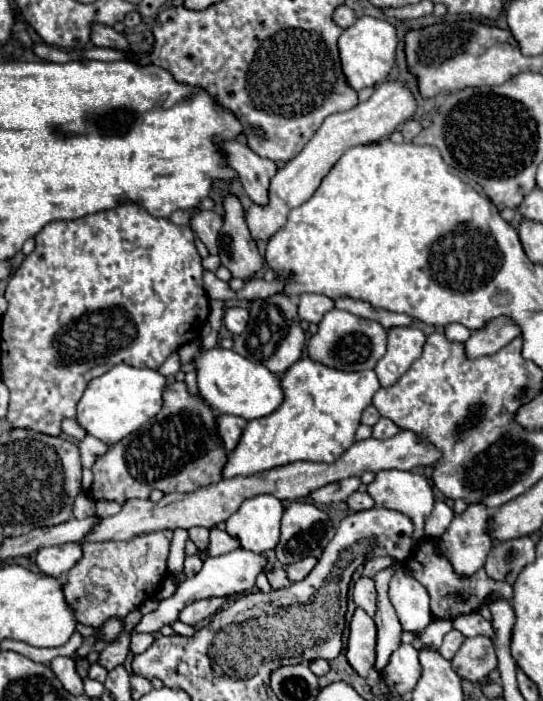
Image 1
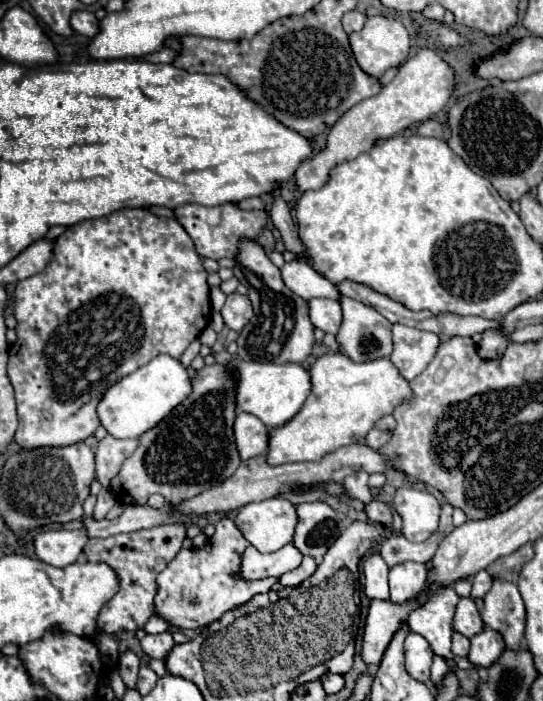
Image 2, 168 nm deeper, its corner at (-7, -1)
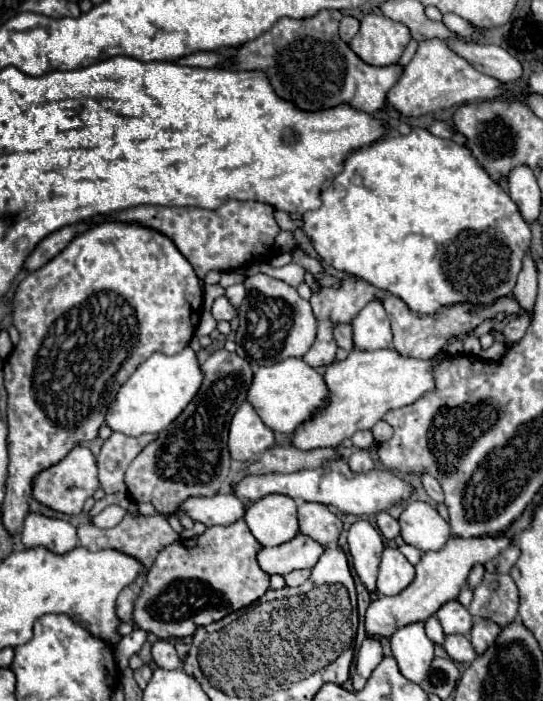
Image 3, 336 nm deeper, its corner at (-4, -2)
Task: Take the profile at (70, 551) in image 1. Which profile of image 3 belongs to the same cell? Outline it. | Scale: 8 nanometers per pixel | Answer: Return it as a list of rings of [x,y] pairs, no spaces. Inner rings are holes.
[[[27,514],[21,538],[25,548],[45,546],[55,554],[67,554],[79,542],[77,528],[71,522],[45,518],[41,514]]]

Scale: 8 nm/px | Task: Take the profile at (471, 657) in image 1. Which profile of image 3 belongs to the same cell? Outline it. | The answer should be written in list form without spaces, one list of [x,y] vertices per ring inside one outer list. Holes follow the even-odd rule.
[[[475,620],[471,628],[471,644],[477,650],[477,654],[483,654],[499,636],[501,628],[495,622],[489,620]]]

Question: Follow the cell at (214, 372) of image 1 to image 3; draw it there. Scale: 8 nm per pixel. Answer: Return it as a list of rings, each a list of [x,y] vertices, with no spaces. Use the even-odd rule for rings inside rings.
[[[287,358],[273,366],[261,366],[253,374],[253,382],[247,394],[247,402],[255,408],[259,418],[273,432],[285,434],[291,434],[301,422],[309,420],[313,410],[325,402],[323,398],[327,398],[327,386],[323,382],[323,376],[301,358]]]

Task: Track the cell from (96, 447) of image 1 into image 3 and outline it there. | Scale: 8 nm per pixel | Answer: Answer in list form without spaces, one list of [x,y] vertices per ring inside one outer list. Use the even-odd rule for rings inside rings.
[[[113,432],[101,446],[101,452],[97,456],[97,468],[99,468],[99,482],[101,488],[107,494],[125,490],[123,474],[127,466],[133,462],[133,458],[151,442],[155,440],[155,434],[143,434],[137,438],[125,436],[121,432]]]

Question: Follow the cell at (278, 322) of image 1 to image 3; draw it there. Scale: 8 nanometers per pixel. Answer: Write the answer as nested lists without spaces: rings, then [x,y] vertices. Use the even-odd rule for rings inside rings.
[[[263,272],[245,278],[245,300],[239,308],[239,328],[235,332],[237,354],[255,366],[271,366],[285,358],[303,358],[315,342],[317,320],[311,304],[303,300],[295,288],[275,280]]]

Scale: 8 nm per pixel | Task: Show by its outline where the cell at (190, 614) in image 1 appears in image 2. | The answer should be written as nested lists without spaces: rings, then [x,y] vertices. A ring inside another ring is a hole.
[[[228,517],[216,523],[216,533],[202,549],[182,549],[166,569],[156,577],[158,593],[154,597],[154,611],[158,617],[178,629],[202,629],[218,621],[226,611],[250,601],[258,593],[270,591],[278,579],[248,581],[238,577],[242,553],[250,543],[240,533],[236,523]]]

